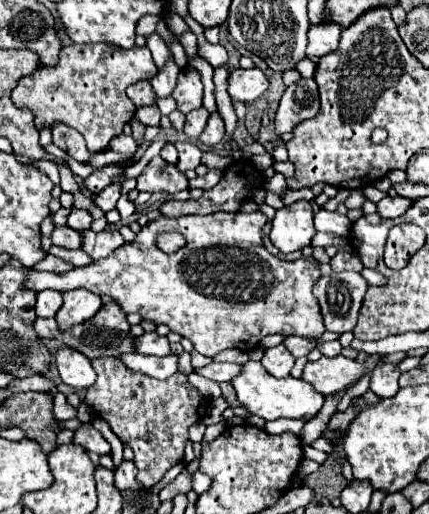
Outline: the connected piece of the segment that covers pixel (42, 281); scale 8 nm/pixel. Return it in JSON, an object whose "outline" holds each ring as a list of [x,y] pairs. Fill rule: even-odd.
{"outline":[[[261,211],[255,213],[211,213],[211,215],[185,215],[179,219],[159,217],[149,221],[139,233],[133,243],[125,243],[113,255],[99,259],[87,267],[75,267],[67,273],[45,273],[33,271],[29,273],[25,285],[33,291],[55,289],[55,291],[71,291],[71,289],[89,289],[97,295],[107,295],[115,299],[125,313],[141,313],[143,319],[155,321],[157,325],[169,325],[171,331],[179,333],[181,337],[191,339],[193,347],[213,357],[223,349],[239,349],[239,351],[253,351],[263,337],[267,335],[301,335],[309,339],[319,339],[325,333],[321,307],[311,293],[315,281],[321,277],[315,259],[297,259],[293,263],[281,261],[271,255],[261,243],[261,229],[267,223],[267,217]],[[165,231],[179,231],[185,235],[187,245],[177,253],[161,253],[155,247],[155,237]]]}

